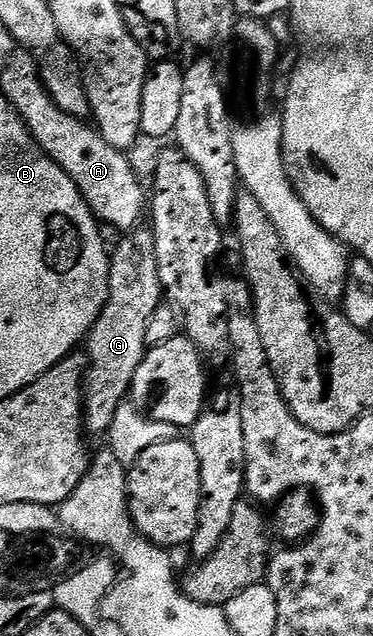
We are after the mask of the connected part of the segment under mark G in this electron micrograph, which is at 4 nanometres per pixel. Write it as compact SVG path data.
M136 229L129 237L123 237L119 248L114 248L109 277L107 304L99 319L91 326L85 348L85 427L88 432L110 432L117 409L128 398L131 382L147 354L147 330L149 321L157 313L165 296L157 269L154 230Z

